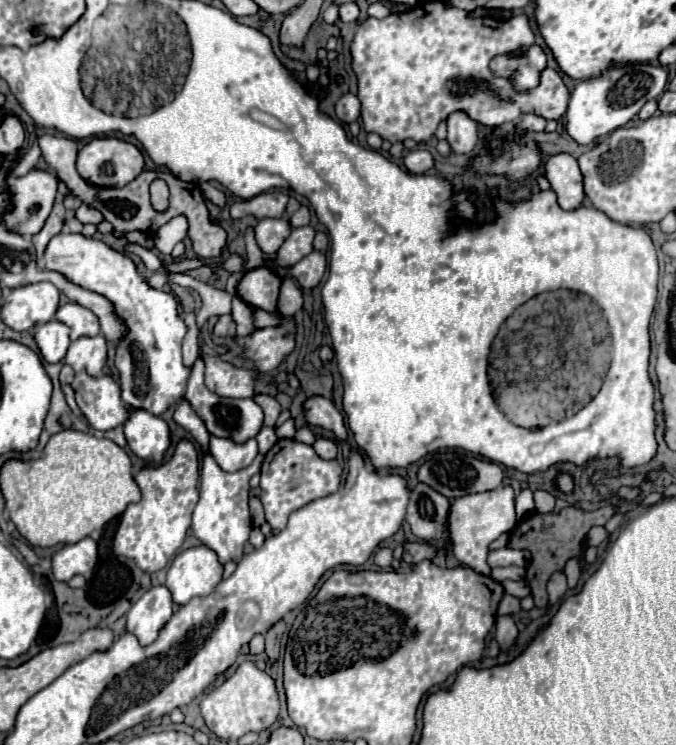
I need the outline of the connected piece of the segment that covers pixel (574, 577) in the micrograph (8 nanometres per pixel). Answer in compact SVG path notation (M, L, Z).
M570 558L564 566L564 574L568 578L568 586L574 588L578 582L578 576L580 576L580 558Z

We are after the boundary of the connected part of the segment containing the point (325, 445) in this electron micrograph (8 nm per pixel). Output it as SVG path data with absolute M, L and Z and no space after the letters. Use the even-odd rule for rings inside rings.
M318 438L318 440L314 442L314 450L316 450L316 454L318 454L320 458L324 458L324 460L332 460L332 458L336 458L336 454L338 454L336 442L334 442L334 440L328 440L328 438Z

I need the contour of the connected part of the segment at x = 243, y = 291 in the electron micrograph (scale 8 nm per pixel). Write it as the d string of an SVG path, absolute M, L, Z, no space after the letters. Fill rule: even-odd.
M266 266L246 272L238 284L238 294L242 296L242 300L246 300L254 308L264 308L272 312L276 310L278 290L280 278Z

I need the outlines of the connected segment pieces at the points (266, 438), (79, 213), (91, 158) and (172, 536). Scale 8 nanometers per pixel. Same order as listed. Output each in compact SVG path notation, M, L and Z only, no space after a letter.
M263 427L256 436L259 453L265 455L278 441L278 437L273 428Z
M80 204L76 210L74 210L74 218L78 218L82 224L100 224L104 218L98 210L90 208L88 204Z
M92 138L80 152L78 152L78 162L76 168L80 176L94 184L94 186L126 186L132 182L144 168L144 158L142 152L126 140L120 138Z
M184 438L176 444L176 450L168 462L144 466L136 472L134 480L140 486L142 500L124 510L114 536L114 554L132 558L144 572L158 572L178 552L190 528L192 512L198 502L200 452L194 442Z

